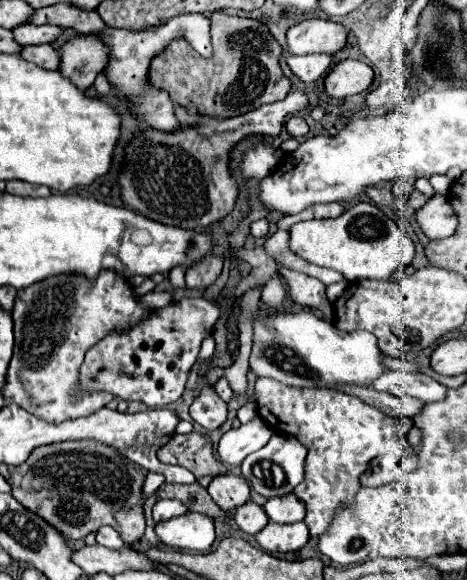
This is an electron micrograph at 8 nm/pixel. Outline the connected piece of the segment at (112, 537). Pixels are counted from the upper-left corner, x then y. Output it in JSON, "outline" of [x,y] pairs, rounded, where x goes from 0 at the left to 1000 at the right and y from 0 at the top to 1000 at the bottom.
{"outline":[[[236,909],[214,912],[210,922],[206,922],[206,933],[210,933],[210,940],[223,940],[231,947],[257,947],[257,943],[266,943],[253,916],[248,912],[236,912]]]}

